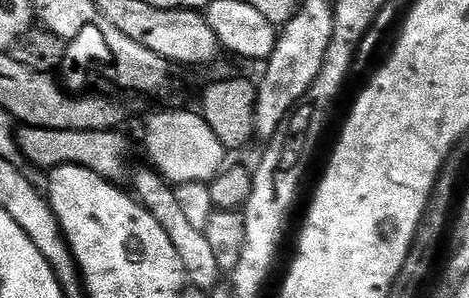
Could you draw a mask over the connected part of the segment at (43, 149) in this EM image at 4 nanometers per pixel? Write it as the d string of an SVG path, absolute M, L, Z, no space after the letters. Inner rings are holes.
M23 127L18 130L19 150L23 152L24 162L32 161L40 165L43 171L50 171L56 165L80 165L89 167L106 181L122 182L128 176L127 141L122 132L114 129L103 131L57 131L56 129L33 129Z

